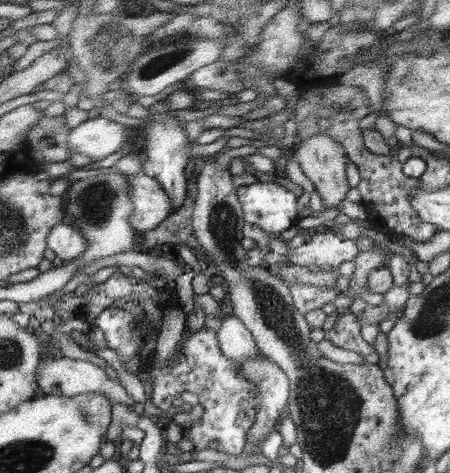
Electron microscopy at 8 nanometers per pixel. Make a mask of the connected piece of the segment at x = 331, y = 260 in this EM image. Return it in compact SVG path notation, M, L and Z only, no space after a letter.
M320 229L312 240L287 251L288 262L294 265L318 269L323 265L339 267L344 261L352 261L361 250L355 238L347 238L343 233Z

